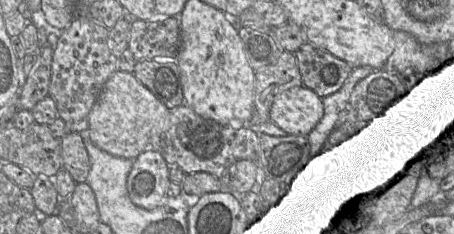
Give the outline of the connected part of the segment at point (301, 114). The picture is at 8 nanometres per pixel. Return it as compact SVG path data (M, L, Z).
M304 86L277 94L270 119L288 135L308 137L324 116L322 99Z

